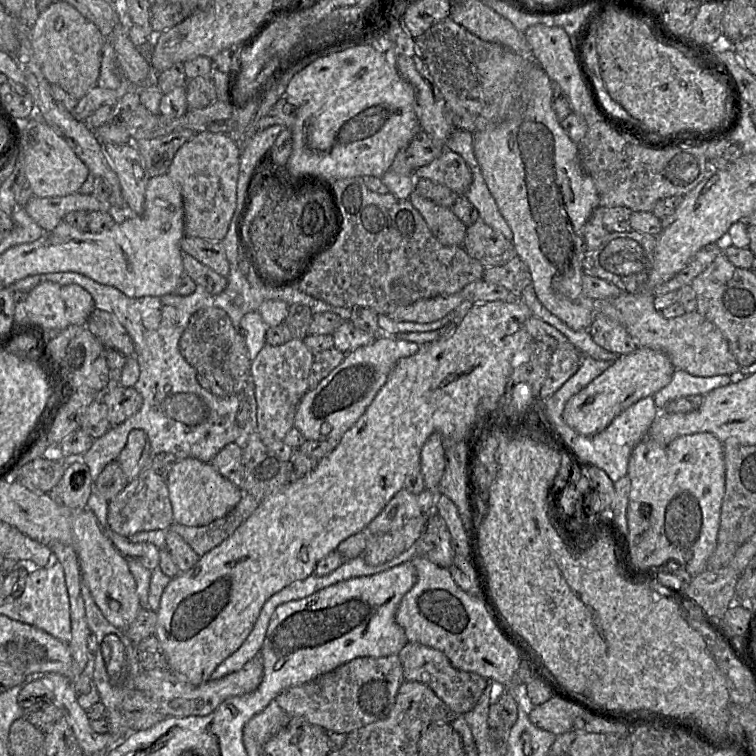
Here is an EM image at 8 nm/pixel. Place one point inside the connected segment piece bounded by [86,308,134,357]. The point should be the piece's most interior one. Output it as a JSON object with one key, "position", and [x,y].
{"position":[106,327]}

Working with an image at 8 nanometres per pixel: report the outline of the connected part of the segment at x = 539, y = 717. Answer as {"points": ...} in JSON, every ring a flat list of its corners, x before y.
{"points":[[552,696,548,701,533,706,529,719,536,727,559,736,574,729,574,719,581,711,579,707]]}

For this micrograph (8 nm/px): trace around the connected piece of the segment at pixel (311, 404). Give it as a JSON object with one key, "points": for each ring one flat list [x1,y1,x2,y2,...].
{"points":[[381,338,349,352,316,388,308,390,302,397,295,413,294,427,306,440,340,440,371,404,396,362,416,354,419,349,414,342]]}

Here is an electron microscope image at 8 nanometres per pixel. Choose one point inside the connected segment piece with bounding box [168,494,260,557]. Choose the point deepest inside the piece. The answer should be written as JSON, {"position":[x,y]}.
{"position":[202,539]}

